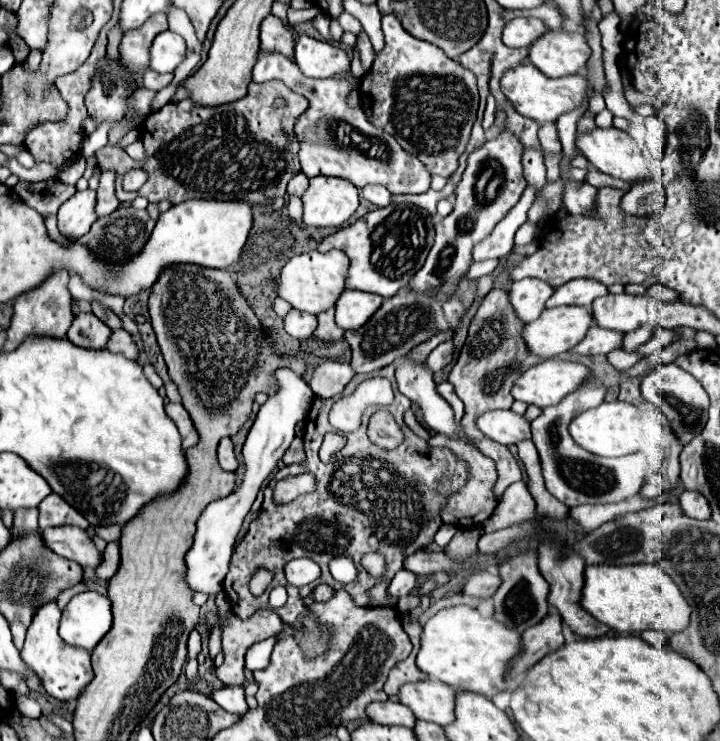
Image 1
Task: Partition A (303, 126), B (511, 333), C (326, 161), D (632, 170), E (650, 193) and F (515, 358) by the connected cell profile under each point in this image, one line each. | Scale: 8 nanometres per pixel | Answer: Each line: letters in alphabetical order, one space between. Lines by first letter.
A C
B F
D
E

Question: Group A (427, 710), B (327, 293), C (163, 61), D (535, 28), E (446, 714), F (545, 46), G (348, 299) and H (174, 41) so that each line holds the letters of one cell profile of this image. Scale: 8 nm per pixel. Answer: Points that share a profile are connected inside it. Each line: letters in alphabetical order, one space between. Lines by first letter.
A E
B
C H
D
F
G

